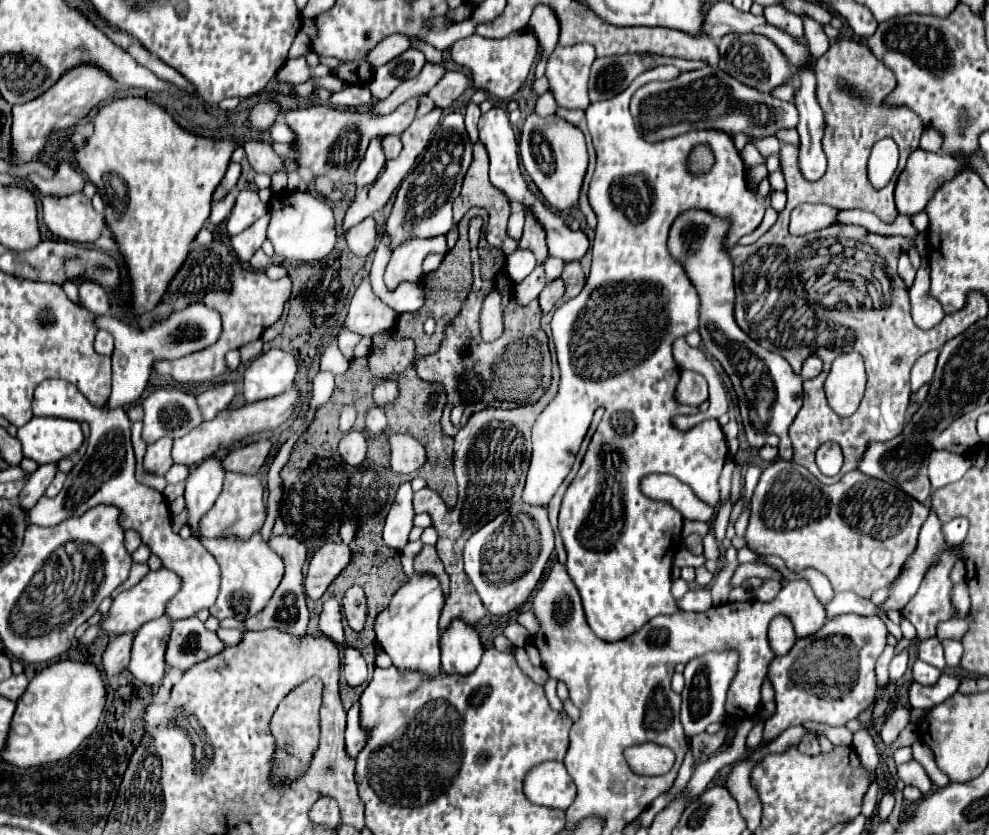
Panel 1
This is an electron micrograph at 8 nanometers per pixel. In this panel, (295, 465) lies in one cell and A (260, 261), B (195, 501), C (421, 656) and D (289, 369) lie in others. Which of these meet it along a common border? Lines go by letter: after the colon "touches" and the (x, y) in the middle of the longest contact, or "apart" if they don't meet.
A: apart
B: apart
C: touches (398, 588)
D: apart

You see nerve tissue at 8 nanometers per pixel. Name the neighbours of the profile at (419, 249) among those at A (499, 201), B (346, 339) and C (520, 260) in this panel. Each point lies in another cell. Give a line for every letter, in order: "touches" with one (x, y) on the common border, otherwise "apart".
A: touches (445, 242)
B: apart
C: apart

